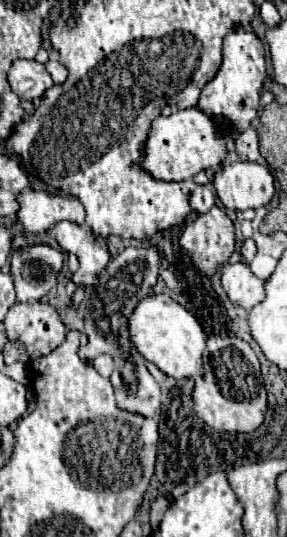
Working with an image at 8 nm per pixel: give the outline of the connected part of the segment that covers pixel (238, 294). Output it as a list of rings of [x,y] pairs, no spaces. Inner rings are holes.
[[[247,263],[225,265],[223,273],[221,273],[221,285],[223,285],[223,291],[227,293],[229,301],[247,311],[265,299],[263,281],[257,279],[249,271]]]

